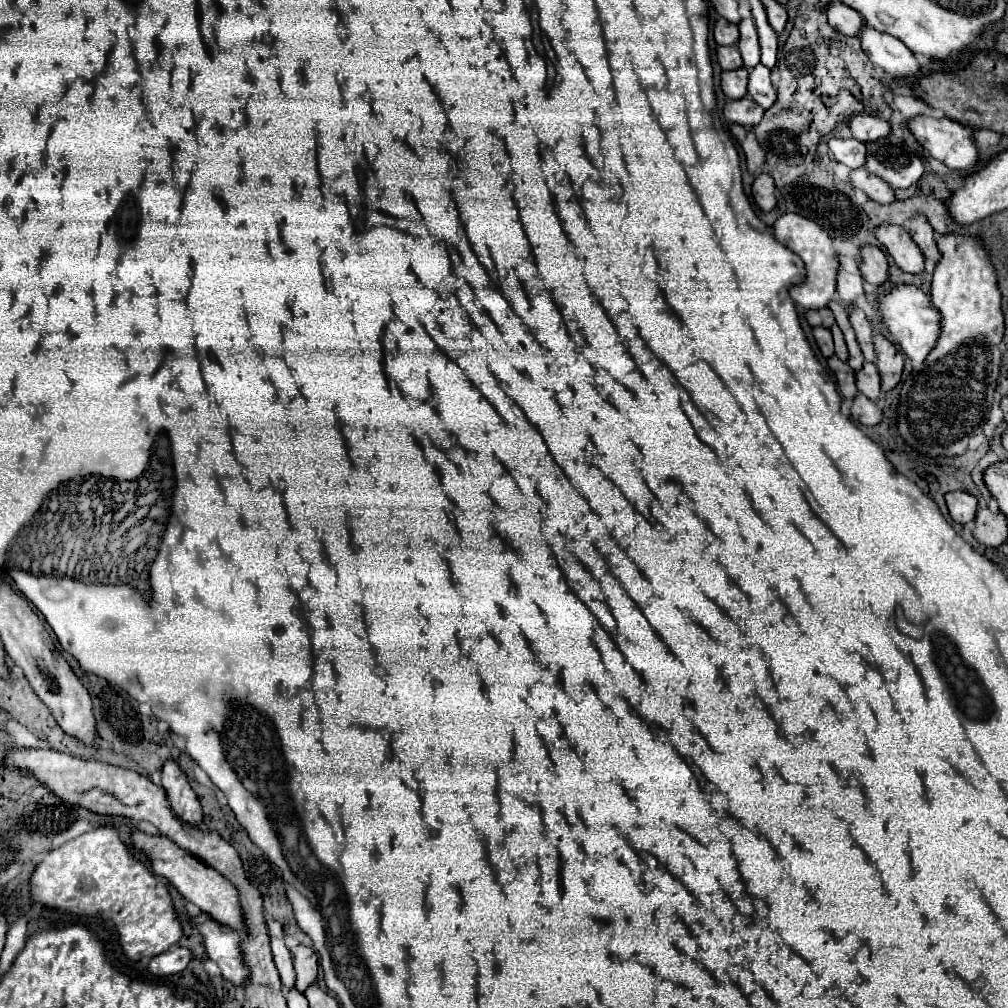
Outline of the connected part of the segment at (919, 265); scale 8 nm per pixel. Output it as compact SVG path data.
M880 224L876 228L876 240L886 248L886 252L892 256L896 266L904 272L918 274L924 270L924 256L918 246L906 238L906 230L902 226L892 224Z

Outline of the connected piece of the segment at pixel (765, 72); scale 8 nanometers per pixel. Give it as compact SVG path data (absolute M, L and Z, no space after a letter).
M762 64L754 66L748 76L748 94L762 108L770 108L776 100L776 90L770 84L770 70Z

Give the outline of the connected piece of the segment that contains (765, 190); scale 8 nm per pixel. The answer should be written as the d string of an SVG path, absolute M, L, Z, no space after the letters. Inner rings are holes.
M760 174L752 182L752 198L756 206L764 212L772 210L776 206L776 196L774 196L774 180L768 174Z

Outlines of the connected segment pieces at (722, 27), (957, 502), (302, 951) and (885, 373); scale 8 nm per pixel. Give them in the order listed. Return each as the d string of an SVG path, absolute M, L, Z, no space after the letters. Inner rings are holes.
M716 18L714 22L714 40L722 46L732 46L738 40L738 26L726 22L724 18Z
M950 492L950 494L946 494L944 500L950 510L952 520L970 528L974 522L974 512L976 512L978 500L966 492Z
M294 946L290 948L292 952L292 964L296 972L296 990L304 992L308 984L316 980L318 974L318 958L312 948L308 946Z
M882 334L874 336L874 348L876 348L876 366L882 376L882 392L892 390L902 376L904 356L896 350L896 346Z

